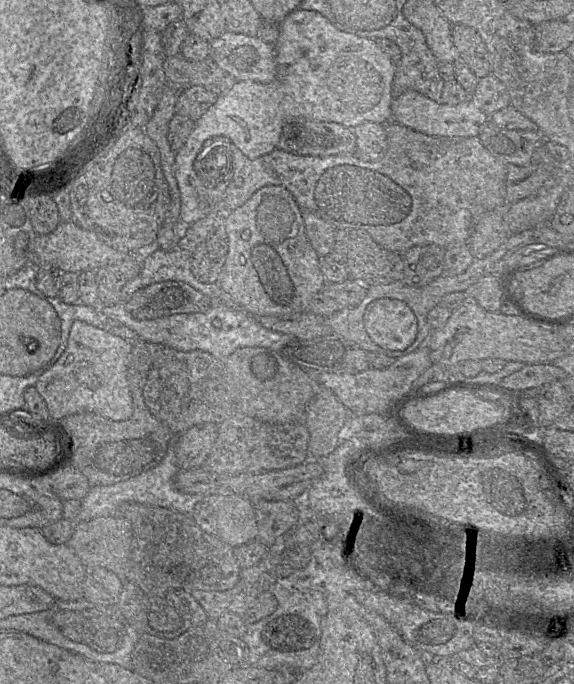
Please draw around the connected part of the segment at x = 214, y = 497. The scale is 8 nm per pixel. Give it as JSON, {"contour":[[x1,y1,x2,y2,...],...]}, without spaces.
{"contour":[[211,494,196,503,192,515,206,533,233,548,257,538,253,503,236,494]]}

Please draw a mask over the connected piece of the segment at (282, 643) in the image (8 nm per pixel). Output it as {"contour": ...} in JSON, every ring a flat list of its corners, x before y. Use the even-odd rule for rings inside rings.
{"contour":[[283,615,266,627,263,639,273,649,301,650,316,642,316,634,314,626,303,617]]}

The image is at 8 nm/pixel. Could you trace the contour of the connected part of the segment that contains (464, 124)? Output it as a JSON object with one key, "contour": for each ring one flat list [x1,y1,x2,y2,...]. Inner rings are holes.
{"contour":[[406,90,393,98,391,121,413,131,433,137,465,138,477,137,488,116,478,109,471,99,455,106,435,102,414,90]]}

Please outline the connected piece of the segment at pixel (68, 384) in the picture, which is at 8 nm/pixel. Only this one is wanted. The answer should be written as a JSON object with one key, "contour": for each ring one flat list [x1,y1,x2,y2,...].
{"contour":[[84,321,72,323,66,348,57,362,38,379,35,387,44,399,53,420,82,412,96,413,113,421,124,421,133,414,133,400,128,381,128,362,132,343]]}

